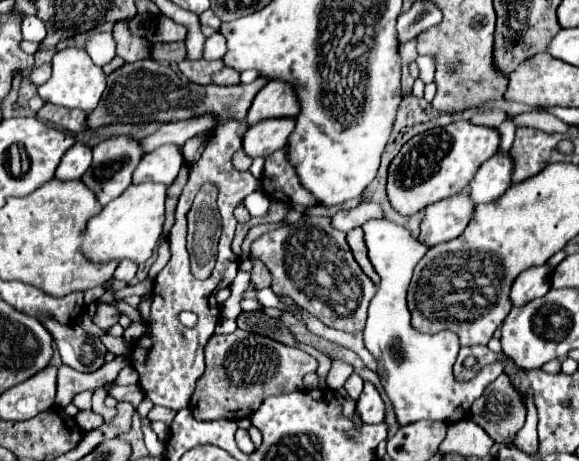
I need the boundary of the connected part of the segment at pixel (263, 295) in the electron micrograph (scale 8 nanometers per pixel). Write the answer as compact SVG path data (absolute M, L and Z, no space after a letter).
M252 282L248 284L248 290L252 290L254 294L256 294L256 298L264 304L264 306L272 306L272 308L280 308L280 310L286 310L286 312L294 315L294 310L285 304L282 304L282 302L278 302L278 298L276 298L276 294L272 292L272 288L268 286L268 288L256 288Z

